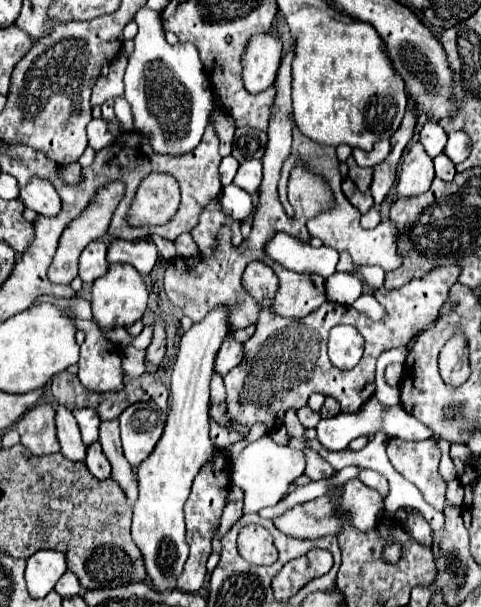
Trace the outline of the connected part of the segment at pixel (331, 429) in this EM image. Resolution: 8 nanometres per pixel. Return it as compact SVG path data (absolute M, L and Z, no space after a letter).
M372 396L368 402L364 402L362 410L358 414L338 414L328 420L320 420L318 426L318 442L328 450L328 452L340 452L348 448L348 444L358 438L358 436L374 436L378 432L384 432L388 438L402 438L402 440L426 440L438 437L432 434L422 422L418 422L412 414L408 414L400 404L396 406L384 406L376 396Z

